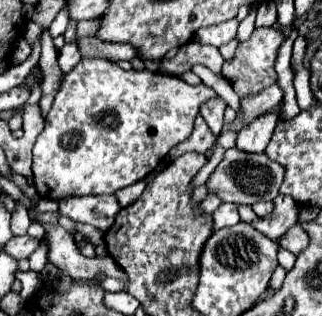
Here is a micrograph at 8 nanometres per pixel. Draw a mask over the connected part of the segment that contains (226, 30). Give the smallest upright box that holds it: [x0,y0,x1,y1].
[194,19,238,47]

